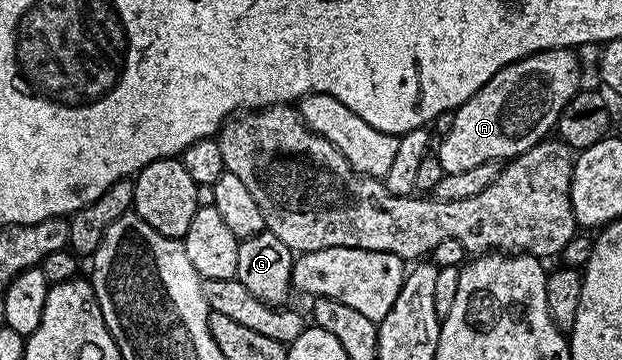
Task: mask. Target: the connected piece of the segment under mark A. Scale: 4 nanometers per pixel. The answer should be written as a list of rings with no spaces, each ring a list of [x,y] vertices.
[[[548,49],[527,55],[499,71],[481,88],[467,103],[463,103],[455,111],[454,126],[440,138],[441,146],[436,146],[435,156],[443,163],[443,171],[467,171],[471,167],[479,167],[479,163],[488,161],[504,162],[506,159],[518,157],[523,151],[535,147],[546,140],[554,132],[563,107],[582,88],[581,65],[577,62],[573,49]]]

